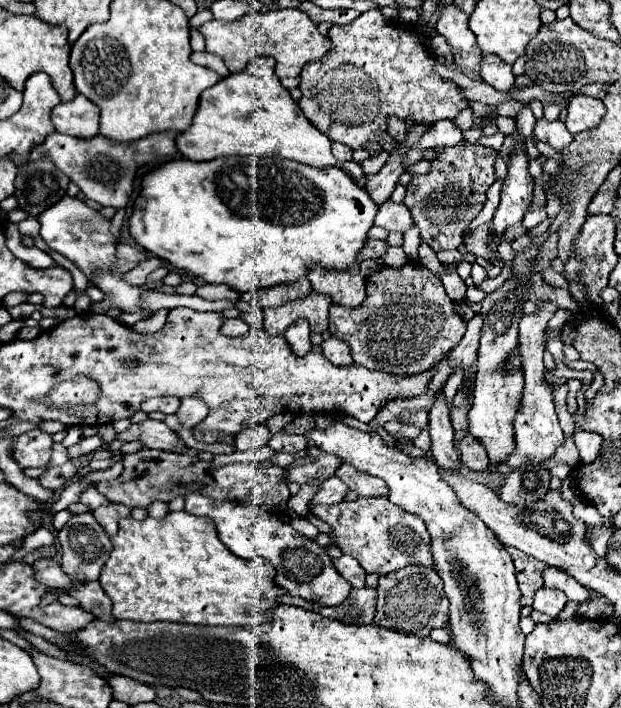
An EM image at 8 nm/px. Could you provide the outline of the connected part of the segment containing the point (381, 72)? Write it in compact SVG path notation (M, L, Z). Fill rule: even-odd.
M370 9L348 25L332 25L328 37L332 41L328 55L324 55L320 61L308 63L302 69L302 99L298 105L306 119L330 141L340 141L352 149L362 149L368 141L376 141L386 133L392 117L418 125L434 125L442 119L454 119L468 107L464 89L456 83L440 79L434 69L434 55L412 25L390 23L380 9ZM336 67L356 67L356 71L364 71L364 75L368 75L368 79L380 87L380 119L376 119L376 123L368 123L368 127L344 127L344 123L336 123L336 119L332 119L332 115L320 107L320 99L316 99L316 83L320 83L328 71L336 71Z

